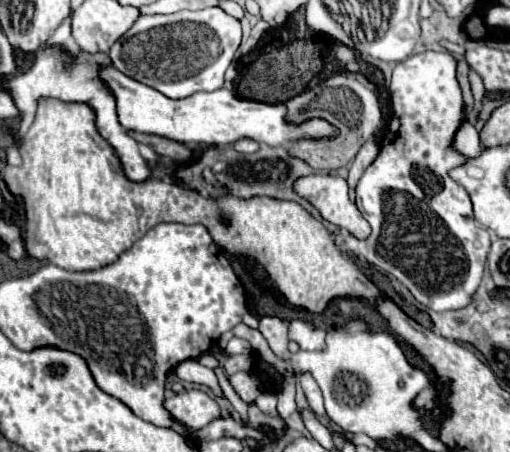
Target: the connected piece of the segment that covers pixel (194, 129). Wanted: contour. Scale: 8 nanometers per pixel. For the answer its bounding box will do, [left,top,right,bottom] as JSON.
[101,67,339,147]

